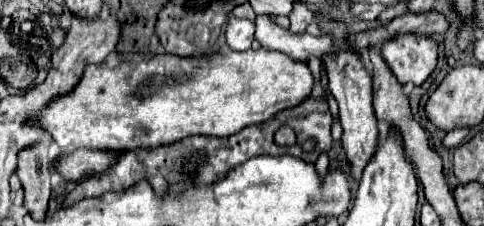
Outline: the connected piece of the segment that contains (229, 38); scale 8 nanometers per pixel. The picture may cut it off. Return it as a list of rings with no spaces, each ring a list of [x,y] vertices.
[[[230,16],[226,26],[226,42],[232,50],[248,50],[254,40],[254,22],[252,20],[238,20]]]

